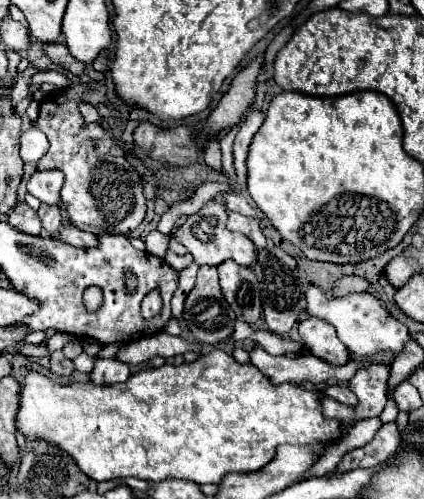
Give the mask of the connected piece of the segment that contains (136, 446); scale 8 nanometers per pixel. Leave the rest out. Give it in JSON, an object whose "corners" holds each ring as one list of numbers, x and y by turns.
{"corners":[[215,349,201,355,193,363,163,365,145,369,115,385,59,385,39,373,25,377,21,391,21,407,17,411,17,429,25,437,45,439,67,451,79,469,95,481,135,477,143,481,187,479,195,483,219,483,229,471,249,473,265,467,283,443,329,443,329,439,343,437,343,425,321,415,321,395,329,395,345,405,357,405,357,397,349,387,323,387,321,391,307,391,295,383,273,385,251,363,237,363,231,355]]}

